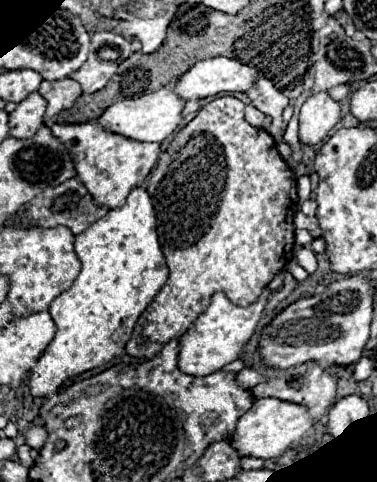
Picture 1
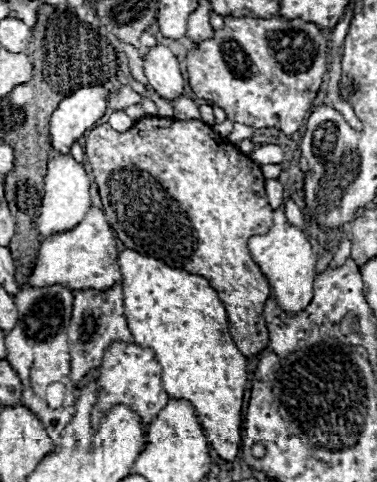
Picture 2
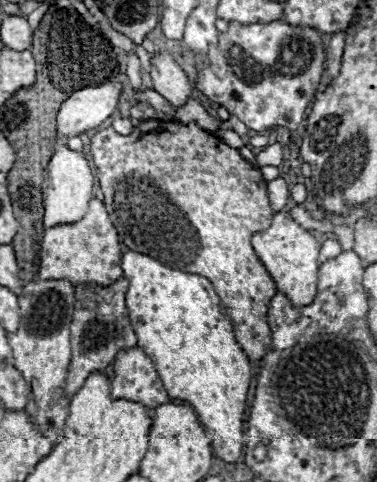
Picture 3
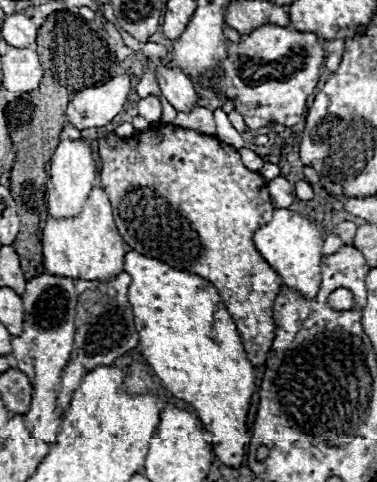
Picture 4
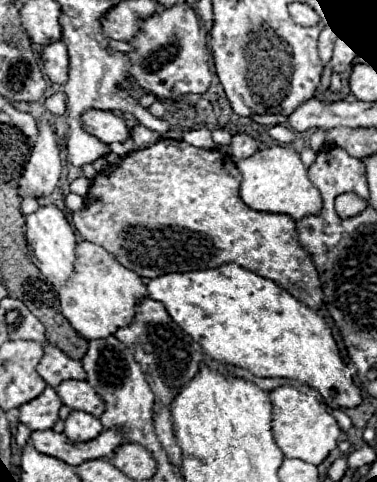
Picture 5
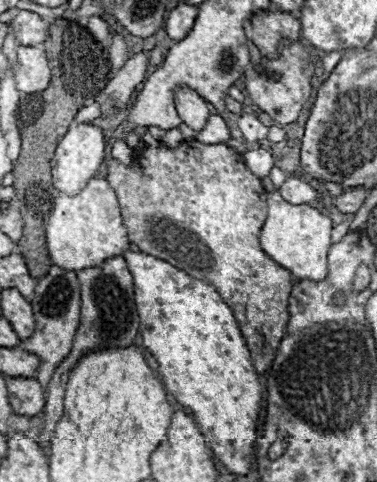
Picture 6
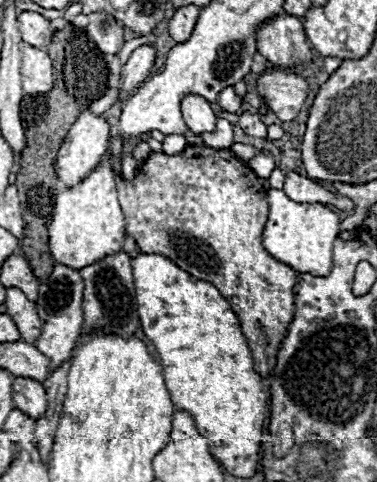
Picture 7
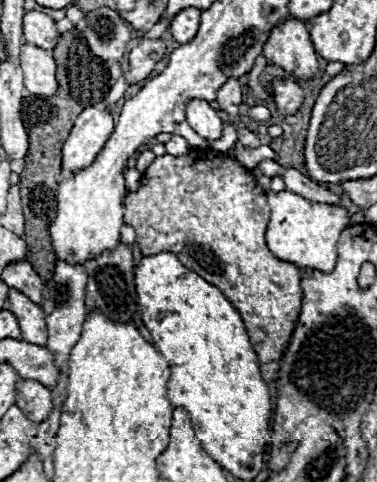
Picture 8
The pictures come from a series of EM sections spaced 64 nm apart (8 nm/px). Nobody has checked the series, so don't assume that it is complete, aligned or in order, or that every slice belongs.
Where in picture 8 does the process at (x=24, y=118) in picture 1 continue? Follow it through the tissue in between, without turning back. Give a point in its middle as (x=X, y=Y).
(x=30, y=317)

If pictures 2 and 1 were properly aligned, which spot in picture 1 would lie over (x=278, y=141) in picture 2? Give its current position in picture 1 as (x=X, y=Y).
(x=321, y=260)

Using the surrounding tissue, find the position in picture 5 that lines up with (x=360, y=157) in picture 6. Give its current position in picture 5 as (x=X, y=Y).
(x=284, y=75)

